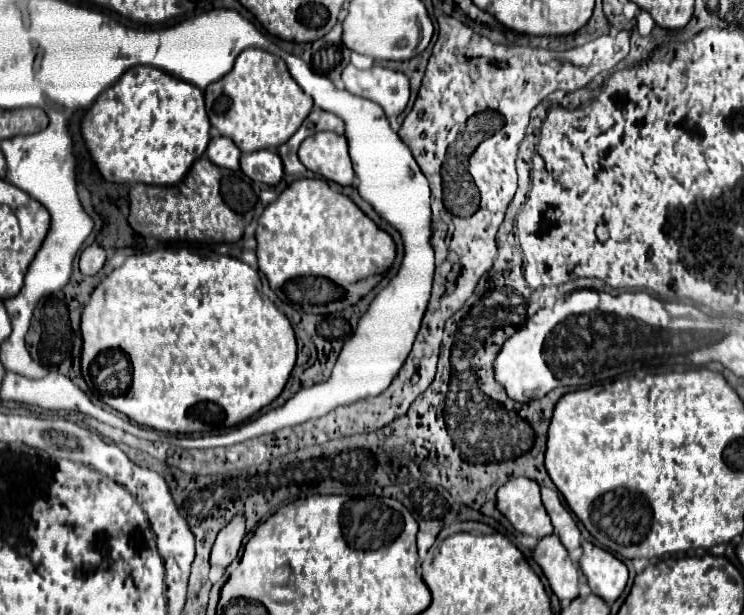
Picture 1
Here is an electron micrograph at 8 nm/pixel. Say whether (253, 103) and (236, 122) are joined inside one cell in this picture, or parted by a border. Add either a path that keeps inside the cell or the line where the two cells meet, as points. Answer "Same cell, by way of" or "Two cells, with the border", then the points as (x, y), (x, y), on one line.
Same cell, by way of (246, 115)

